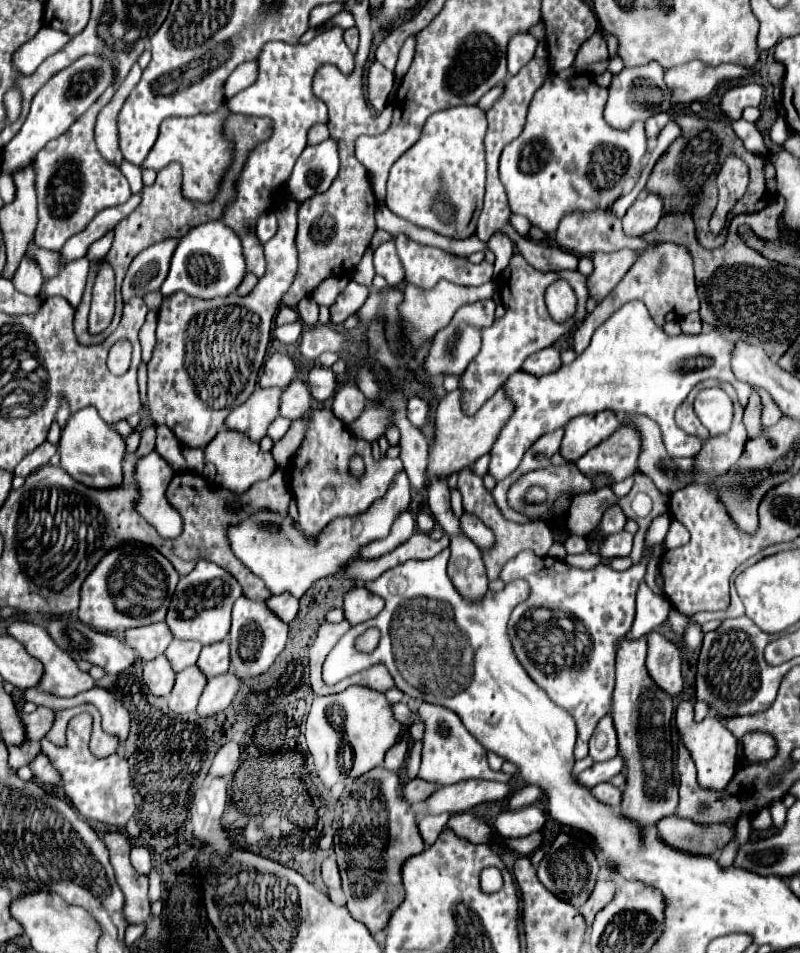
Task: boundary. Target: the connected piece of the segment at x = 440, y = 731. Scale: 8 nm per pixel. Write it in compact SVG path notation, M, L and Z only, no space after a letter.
M421 703L419 717L425 723L419 779L437 786L451 785L467 779L495 779L503 783L511 781L511 775L505 775L503 771L491 771L491 767L487 765L487 749L465 729L457 713L441 705Z

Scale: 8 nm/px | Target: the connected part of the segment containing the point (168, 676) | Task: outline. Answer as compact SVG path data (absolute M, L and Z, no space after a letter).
M159 655L153 661L147 661L143 667L143 683L149 689L149 693L161 697L167 695L173 689L175 673L171 665L167 665L167 657Z

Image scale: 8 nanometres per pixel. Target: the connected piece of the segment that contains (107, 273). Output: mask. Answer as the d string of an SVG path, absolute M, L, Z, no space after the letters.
M102 263L93 283L89 311L89 333L97 335L109 327L115 311L115 273L109 263Z

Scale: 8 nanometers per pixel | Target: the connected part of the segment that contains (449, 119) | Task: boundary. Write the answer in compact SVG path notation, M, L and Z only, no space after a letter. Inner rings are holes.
M461 105L455 109L443 109L433 113L421 131L417 143L395 161L387 181L387 207L419 227L427 227L445 237L471 237L475 233L477 217L483 207L485 193L485 147L483 137L487 131L485 113L473 105ZM443 197L455 209L457 215L445 223L431 211L431 203Z

